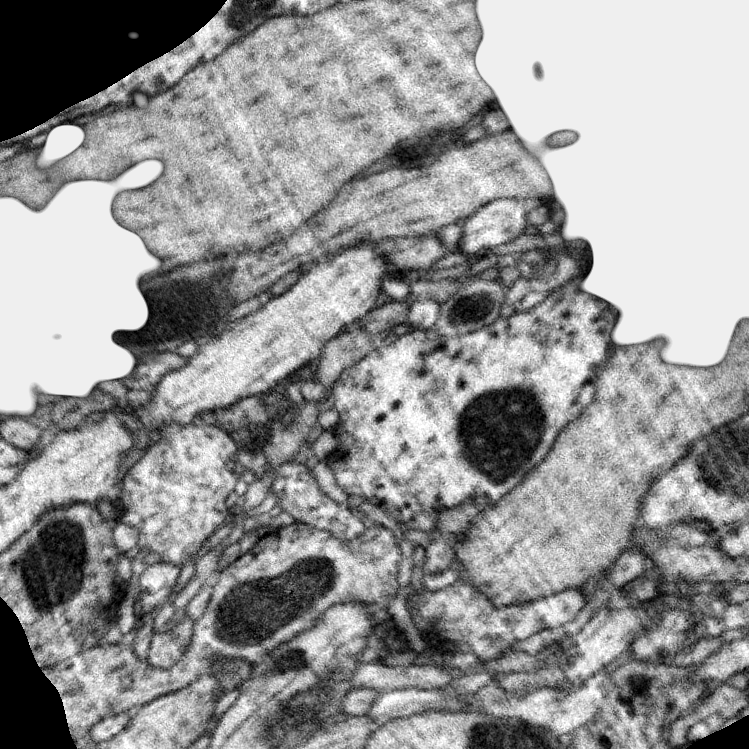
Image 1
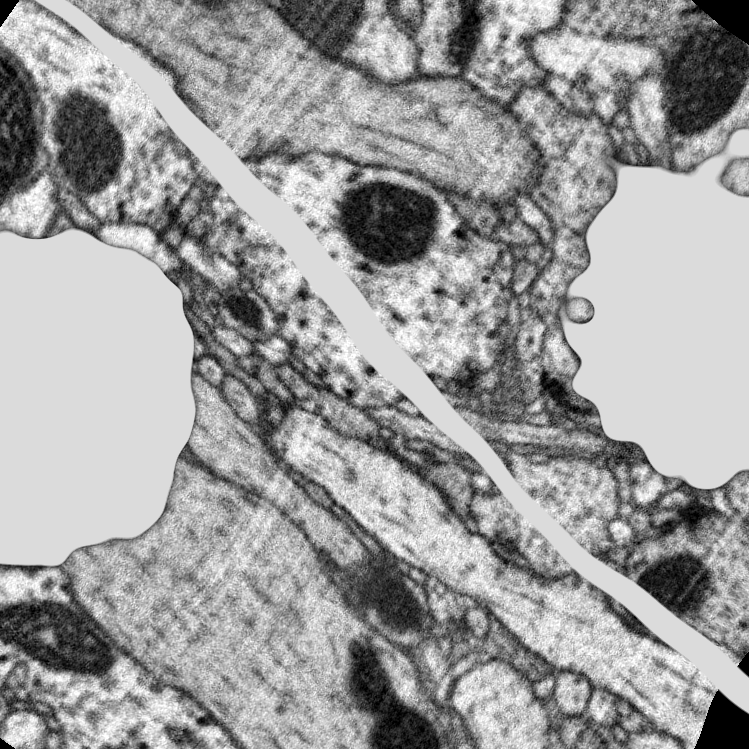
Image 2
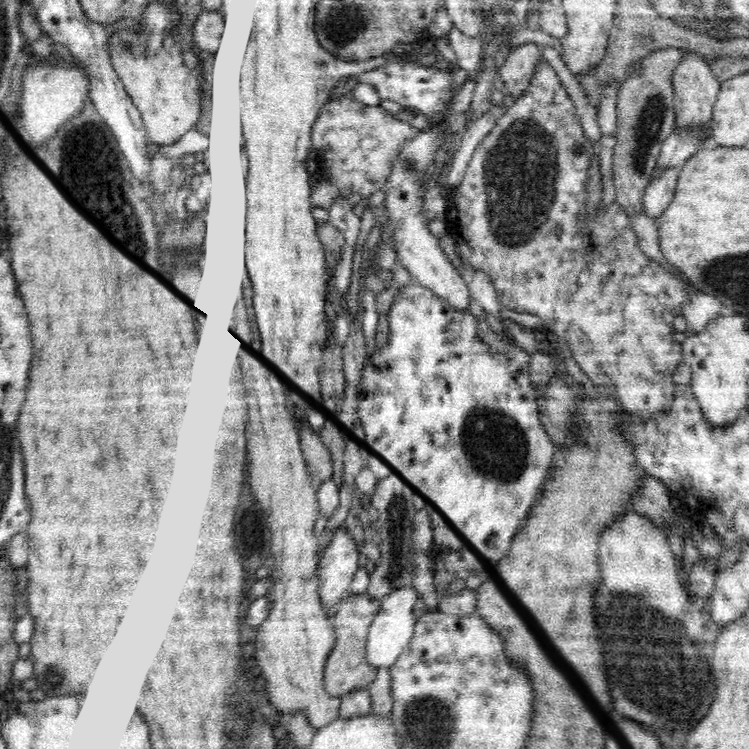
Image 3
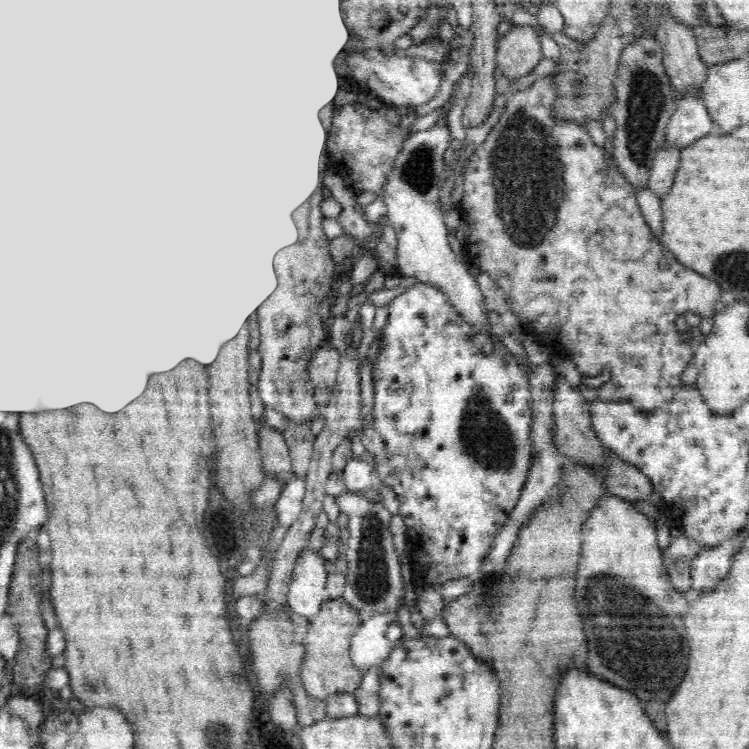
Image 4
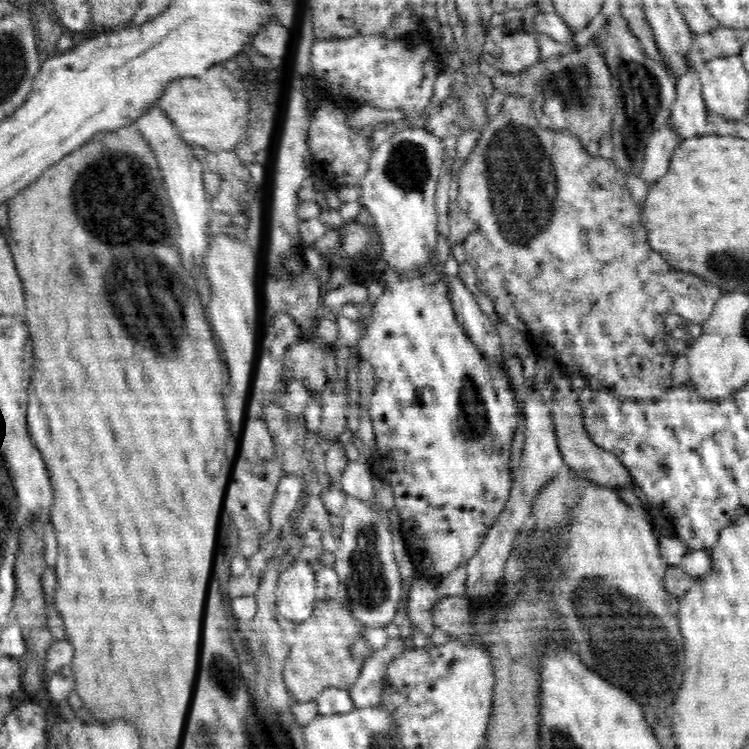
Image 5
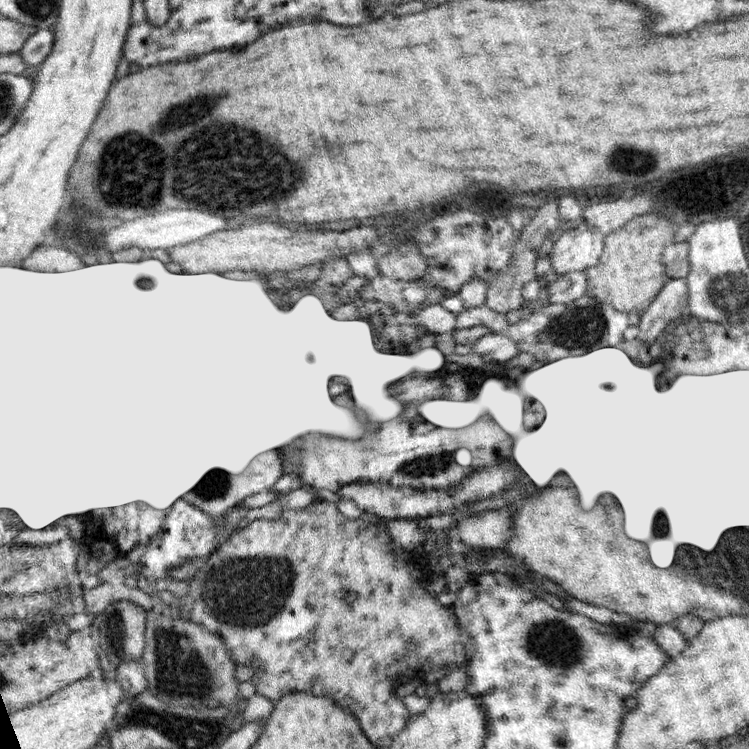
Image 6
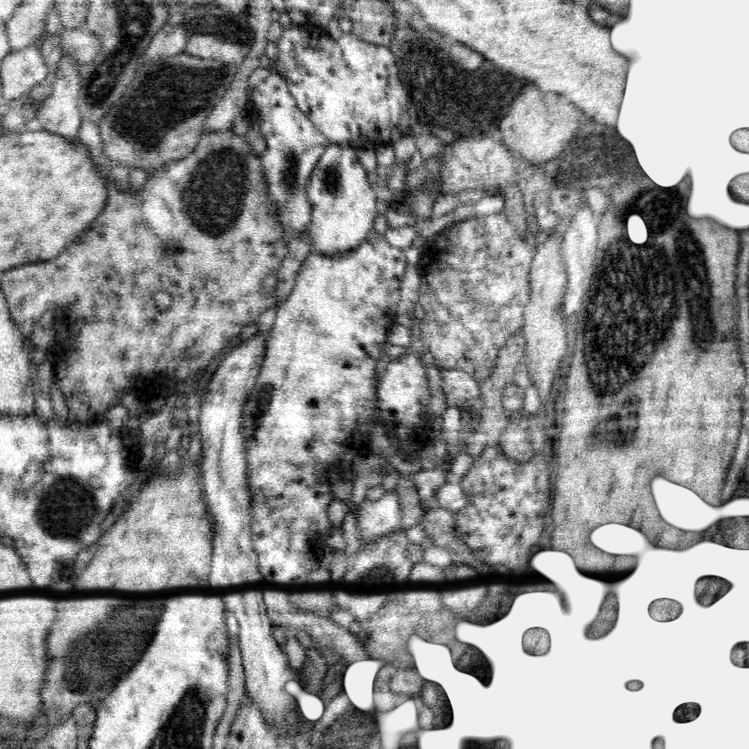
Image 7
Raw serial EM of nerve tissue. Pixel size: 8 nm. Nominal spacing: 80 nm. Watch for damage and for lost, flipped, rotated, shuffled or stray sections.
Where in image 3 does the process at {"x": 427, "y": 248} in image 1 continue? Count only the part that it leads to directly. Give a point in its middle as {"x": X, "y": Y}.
{"x": 315, "y": 457}

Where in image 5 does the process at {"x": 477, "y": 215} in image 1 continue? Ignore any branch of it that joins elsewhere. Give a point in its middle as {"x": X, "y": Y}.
{"x": 296, "y": 587}

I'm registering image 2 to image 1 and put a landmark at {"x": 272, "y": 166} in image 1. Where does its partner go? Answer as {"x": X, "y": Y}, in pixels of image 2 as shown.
{"x": 226, "y": 553}

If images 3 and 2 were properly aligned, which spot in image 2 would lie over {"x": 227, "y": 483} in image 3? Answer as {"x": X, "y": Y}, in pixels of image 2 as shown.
{"x": 188, "y": 473}

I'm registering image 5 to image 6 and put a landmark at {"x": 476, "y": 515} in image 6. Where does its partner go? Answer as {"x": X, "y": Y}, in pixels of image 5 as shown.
{"x": 531, "y": 438}

